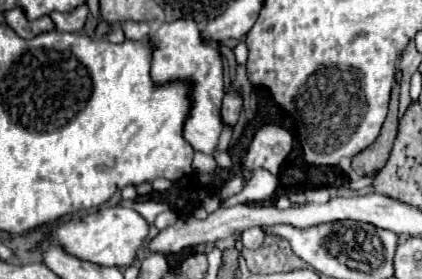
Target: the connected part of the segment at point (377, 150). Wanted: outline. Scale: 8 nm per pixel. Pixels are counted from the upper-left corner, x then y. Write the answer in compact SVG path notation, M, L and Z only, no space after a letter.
M399 74L395 78L395 86L391 90L391 102L389 102L389 114L387 114L387 120L381 128L381 134L377 136L377 140L367 146L365 150L361 150L357 156L351 158L353 162L353 170L359 170L363 174L367 172L373 172L373 170L379 170L387 164L387 158L389 158L389 152L393 148L393 142L395 142L395 136L397 136L397 102L399 102Z

